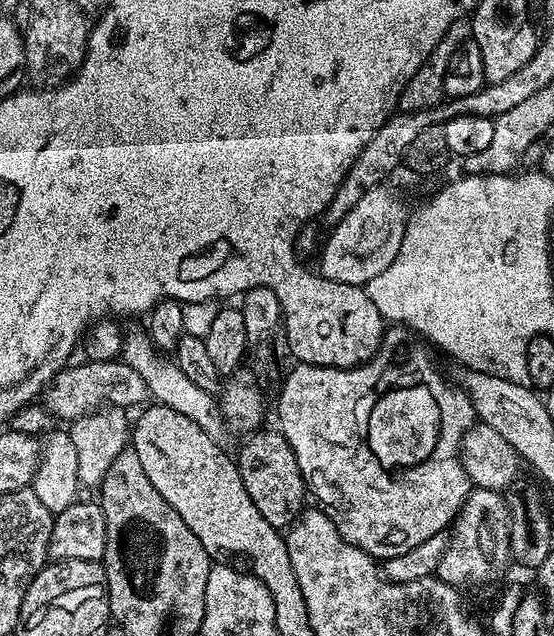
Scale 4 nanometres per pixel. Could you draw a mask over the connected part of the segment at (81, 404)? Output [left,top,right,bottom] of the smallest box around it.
[42,360,149,424]

